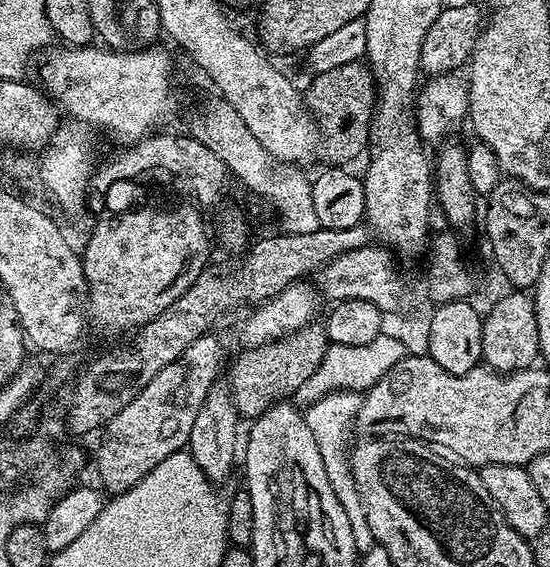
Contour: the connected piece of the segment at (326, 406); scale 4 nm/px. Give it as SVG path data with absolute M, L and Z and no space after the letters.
M332 391L317 402L311 403L304 412L306 425L313 435L313 439L320 450L321 459L324 462L325 473L332 486L333 493L337 496L337 501L341 503L342 509L349 518L350 528L353 529L354 537L357 541L366 538L367 521L366 508L357 493L356 482L353 481L349 442L347 443L347 431L352 423L358 418L362 396L354 391Z

